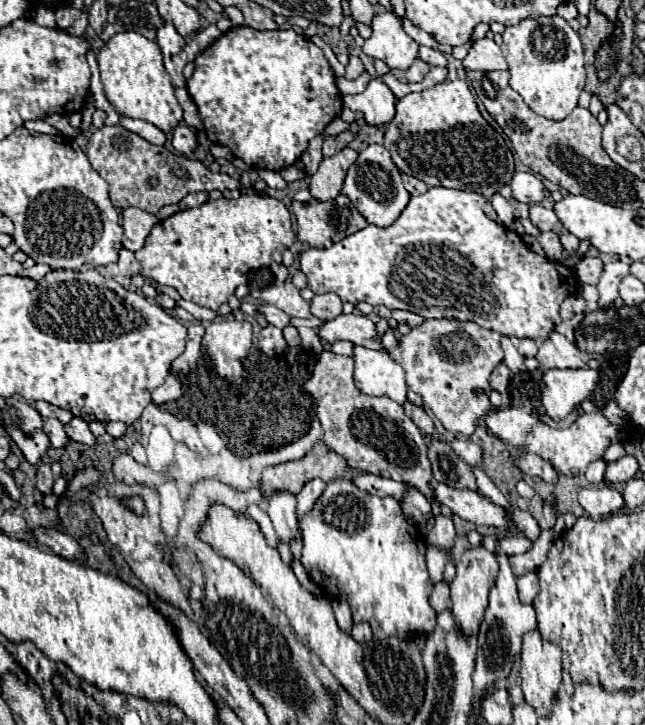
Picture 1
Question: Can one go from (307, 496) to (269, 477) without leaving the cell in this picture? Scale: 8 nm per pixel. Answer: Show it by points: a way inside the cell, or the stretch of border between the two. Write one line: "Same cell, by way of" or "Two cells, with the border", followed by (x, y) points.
Two cells, with the border (296, 495), (304, 487), (304, 484), (307, 484), (310, 480), (313, 480), (314, 478), (321, 478), (322, 480), (324, 480), (324, 482), (327, 483)

